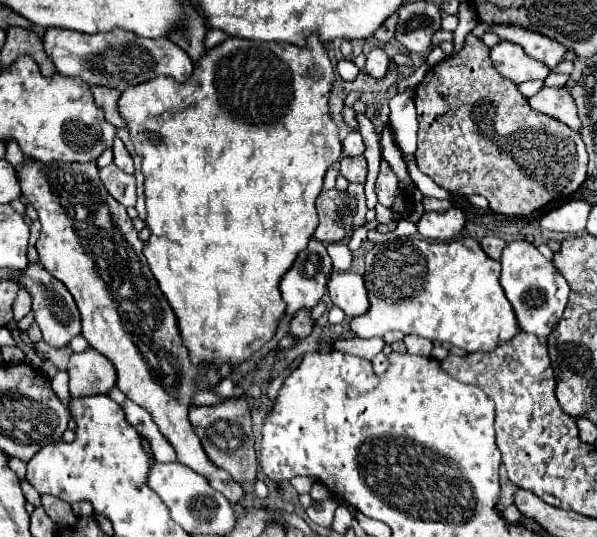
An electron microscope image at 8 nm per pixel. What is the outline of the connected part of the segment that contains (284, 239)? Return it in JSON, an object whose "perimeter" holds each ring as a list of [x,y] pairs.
{"perimeter":[[[310,36],[306,46],[294,48],[292,44],[262,44],[254,40],[242,38],[226,38],[216,48],[208,50],[202,60],[196,62],[196,68],[190,80],[178,84],[170,76],[158,76],[150,82],[130,86],[120,96],[120,114],[128,124],[130,138],[136,146],[136,152],[142,156],[142,172],[144,172],[144,194],[146,194],[146,226],[150,228],[150,240],[144,248],[144,256],[148,258],[150,270],[158,280],[166,300],[174,308],[178,318],[178,326],[182,332],[184,346],[190,350],[192,362],[214,362],[222,366],[224,362],[240,364],[258,352],[276,332],[280,318],[284,316],[286,302],[280,296],[278,284],[288,268],[294,264],[300,250],[304,250],[318,226],[316,216],[316,198],[322,190],[326,170],[342,158],[342,146],[338,138],[338,128],[328,114],[328,96],[334,84],[334,68],[326,54],[324,44],[318,36]]]}

